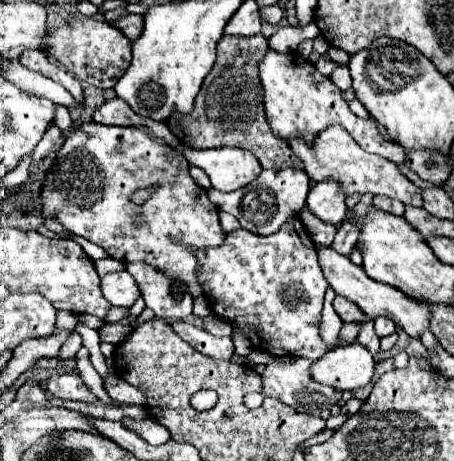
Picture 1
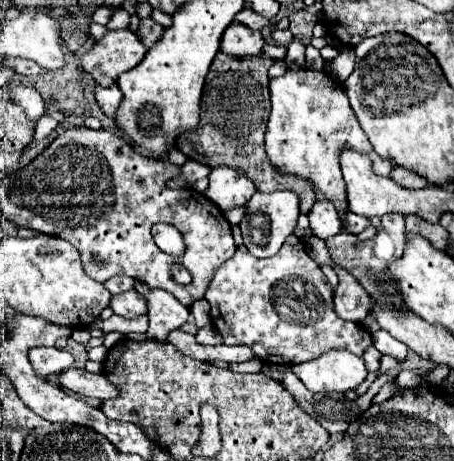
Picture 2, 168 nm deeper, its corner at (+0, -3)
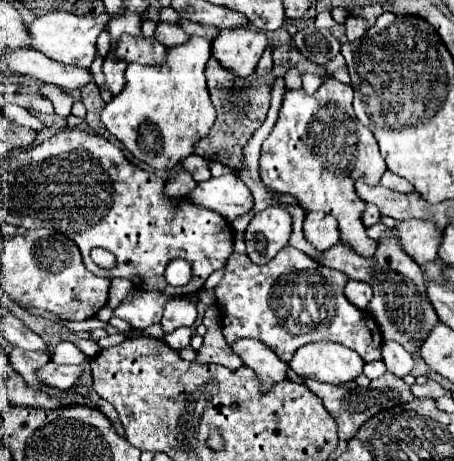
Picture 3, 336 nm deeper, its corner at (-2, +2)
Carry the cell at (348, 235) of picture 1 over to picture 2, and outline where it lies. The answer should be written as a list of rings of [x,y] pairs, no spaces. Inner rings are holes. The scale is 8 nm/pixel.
[[[347,213],[347,221],[349,221],[349,227],[345,229],[347,233],[353,233],[353,235],[359,235],[363,229],[367,229],[371,223],[367,217],[361,217],[361,215],[355,215],[355,213]]]

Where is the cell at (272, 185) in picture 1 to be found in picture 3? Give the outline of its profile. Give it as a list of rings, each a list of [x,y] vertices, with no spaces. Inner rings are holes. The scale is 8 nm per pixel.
[[[281,204],[255,212],[245,230],[247,256],[257,264],[269,262],[289,242],[291,222],[289,210]]]

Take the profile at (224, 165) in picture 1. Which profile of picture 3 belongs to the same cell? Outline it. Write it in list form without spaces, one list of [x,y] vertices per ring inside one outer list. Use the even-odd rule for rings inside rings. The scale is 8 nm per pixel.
[[[223,174],[199,182],[189,194],[189,200],[209,210],[217,210],[229,222],[253,208],[253,194],[237,174]]]

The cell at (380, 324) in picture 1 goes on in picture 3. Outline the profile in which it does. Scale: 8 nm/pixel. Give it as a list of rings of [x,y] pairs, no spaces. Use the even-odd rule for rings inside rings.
[[[385,340],[385,342],[383,342],[383,348],[381,348],[381,354],[383,354],[383,362],[387,364],[387,370],[391,370],[393,374],[399,374],[399,378],[411,372],[411,368],[413,368],[413,358],[411,358],[411,354],[409,354],[401,344],[397,344],[395,340]]]

